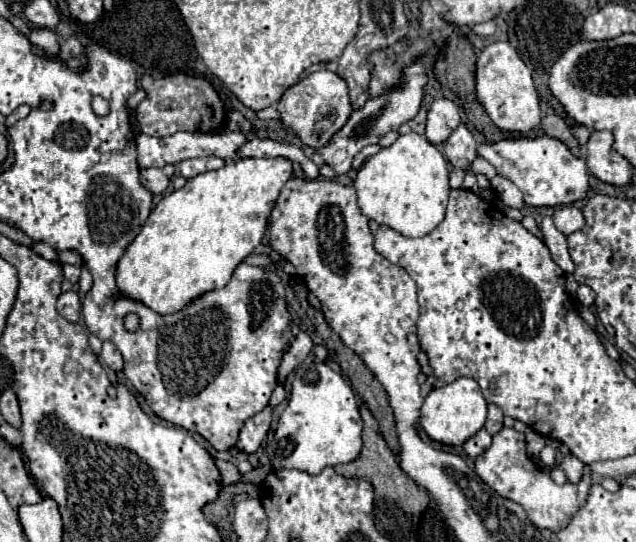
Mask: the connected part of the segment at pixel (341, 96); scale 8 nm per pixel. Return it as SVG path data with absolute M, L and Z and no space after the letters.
M317 70L283 94L283 98L279 100L279 112L281 122L287 130L297 134L307 146L321 148L347 122L351 114L347 82L337 72Z

